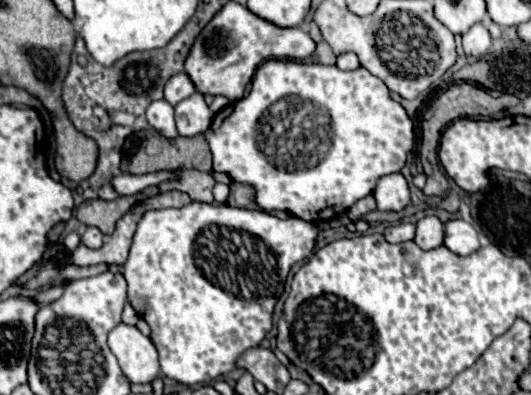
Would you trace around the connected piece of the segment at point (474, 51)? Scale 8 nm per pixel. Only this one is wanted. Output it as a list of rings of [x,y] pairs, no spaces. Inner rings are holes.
[[[476,24],[470,28],[470,32],[466,32],[462,36],[462,44],[464,44],[464,52],[468,56],[482,58],[488,54],[488,50],[492,46],[492,38],[490,38],[490,32],[482,24]]]

